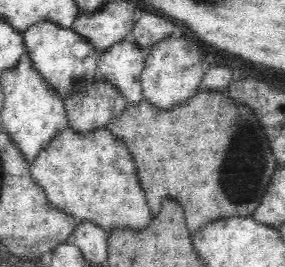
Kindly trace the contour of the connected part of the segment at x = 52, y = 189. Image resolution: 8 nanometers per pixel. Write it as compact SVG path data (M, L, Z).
M68 125L30 163L30 173L49 204L69 214L77 225L93 223L108 234L118 229L144 230L149 227L151 211L137 180L132 153L125 148L123 140L117 140L108 129L77 133Z

